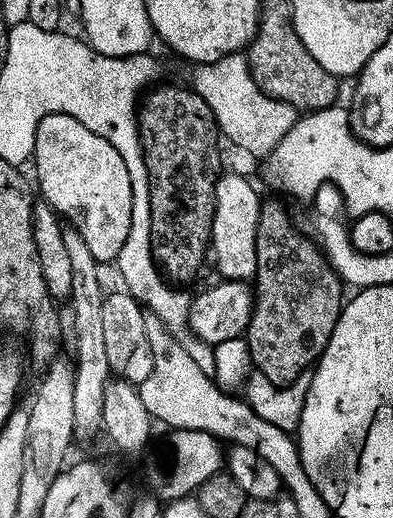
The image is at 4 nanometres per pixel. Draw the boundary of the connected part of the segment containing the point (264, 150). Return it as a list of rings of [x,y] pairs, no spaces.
[[[245,54],[225,55],[215,63],[199,63],[193,70],[193,90],[208,101],[219,132],[250,155],[269,156],[284,133],[288,133],[300,117],[298,109],[282,100],[275,100],[257,87]]]

